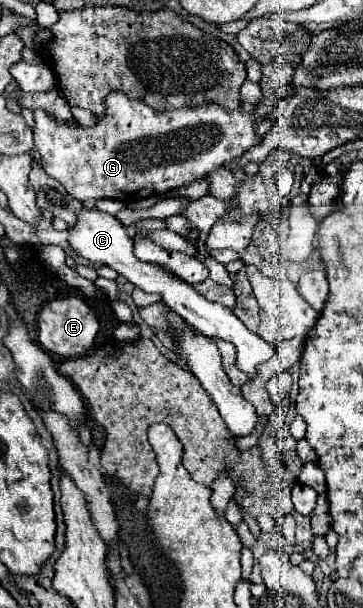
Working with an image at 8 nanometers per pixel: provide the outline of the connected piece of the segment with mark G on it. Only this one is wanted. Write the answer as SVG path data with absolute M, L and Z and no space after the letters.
M119 91L109 93L105 103L107 103L107 115L99 119L99 123L93 129L83 129L79 125L77 127L63 125L51 119L41 109L33 111L35 145L37 145L37 151L41 153L45 173L55 177L67 189L69 195L77 197L83 203L93 203L103 197L129 203L135 199L145 199L151 195L161 195L161 193L179 189L193 181L201 181L213 169L233 161L235 157L245 153L249 147L259 143L259 137L255 135L253 115L245 111L243 105L233 113L225 113L221 105L159 113L151 109L149 105L141 101L133 101L125 93L119 93Z

